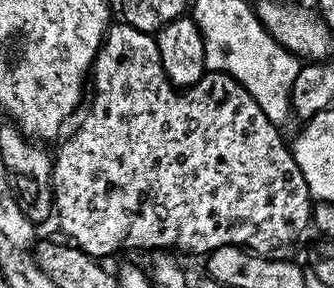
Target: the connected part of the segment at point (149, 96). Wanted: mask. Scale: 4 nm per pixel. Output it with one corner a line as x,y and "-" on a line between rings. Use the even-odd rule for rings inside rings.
119,21
107,30
102,47
98,49
98,55
94,58
92,90
93,86
94,99
90,102
90,111
82,119
79,117
78,127
57,143
58,155
55,153
52,158
56,222
58,218
63,232
67,234
65,237
85,254
106,260
109,254
114,254
117,250
162,252
172,248
168,246
175,246
178,250
191,250
192,253
202,256
225,246
241,246
251,252
282,252
285,246
292,245
306,229
311,229
312,199
308,184
304,180
304,172
300,172
291,147
282,146
282,138
278,135
279,127
261,111
256,100
234,78
227,74
207,72
195,86
174,86
164,72
164,64
160,64
157,37

